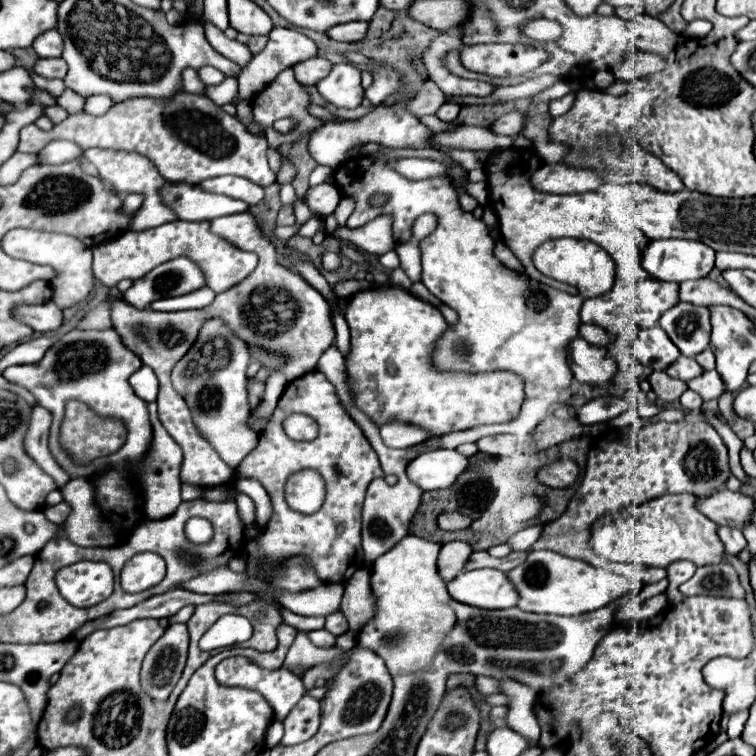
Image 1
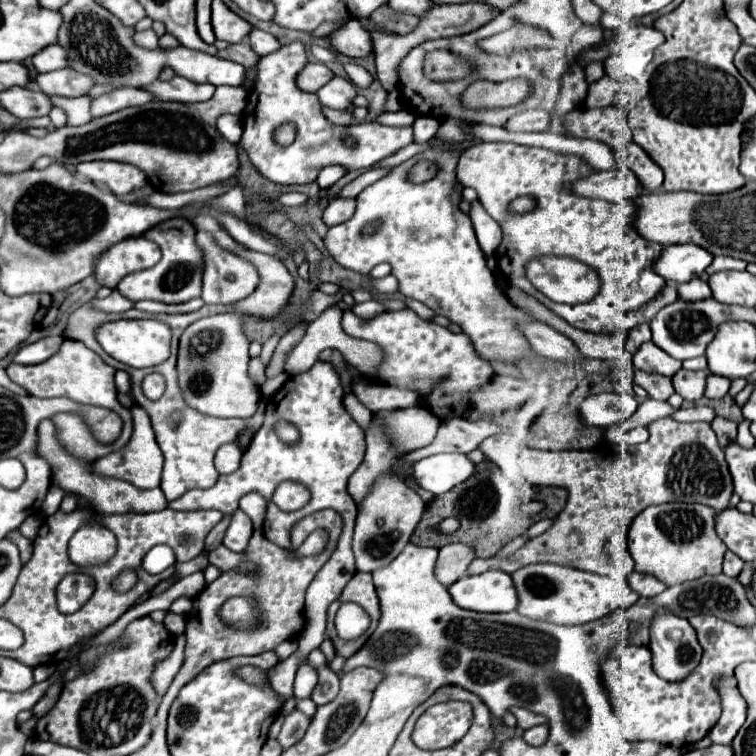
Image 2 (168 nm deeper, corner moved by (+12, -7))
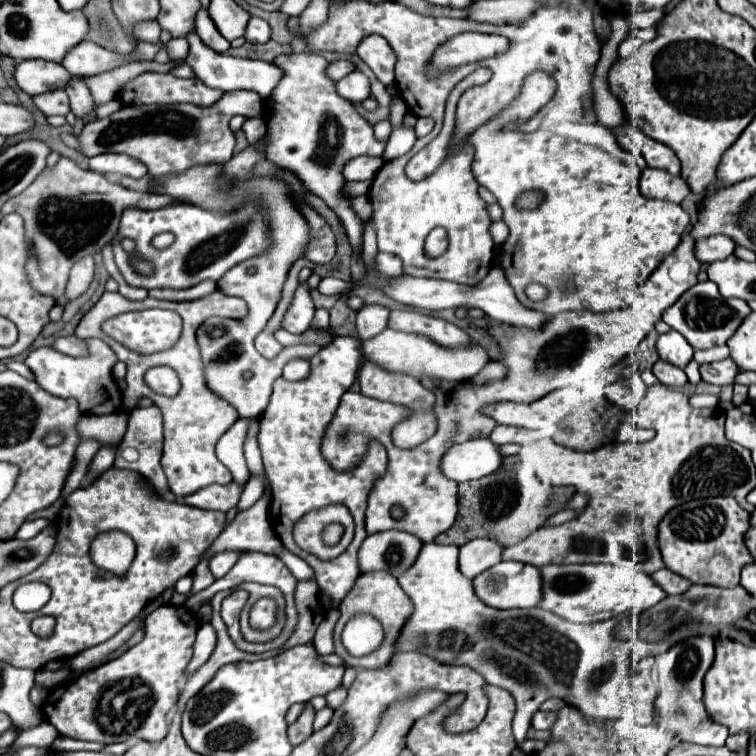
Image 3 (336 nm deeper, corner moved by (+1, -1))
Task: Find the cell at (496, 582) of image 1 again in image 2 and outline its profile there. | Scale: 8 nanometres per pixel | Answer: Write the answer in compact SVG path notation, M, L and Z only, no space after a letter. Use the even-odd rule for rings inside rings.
M504 571L468 575L448 587L458 607L480 613L506 613L518 607L512 577Z

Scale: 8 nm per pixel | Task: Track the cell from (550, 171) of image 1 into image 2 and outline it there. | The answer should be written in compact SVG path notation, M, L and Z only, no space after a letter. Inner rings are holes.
M618 167L614 171L598 171L588 179L580 179L572 185L572 191L592 199L604 201L632 201L644 195L644 187L628 167Z

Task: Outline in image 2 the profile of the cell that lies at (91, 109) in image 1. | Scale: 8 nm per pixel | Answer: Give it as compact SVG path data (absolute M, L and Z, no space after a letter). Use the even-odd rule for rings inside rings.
M122 87L122 89L116 89L112 93L106 93L98 99L94 99L92 117L102 117L102 115L114 113L114 111L124 109L124 107L142 105L142 103L148 103L150 99L152 97L146 91L140 91L140 89L134 89L134 87Z

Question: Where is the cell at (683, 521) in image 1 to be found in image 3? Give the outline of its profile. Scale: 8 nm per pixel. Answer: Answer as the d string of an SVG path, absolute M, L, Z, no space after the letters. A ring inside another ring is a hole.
M733 497L697 499L671 509L659 523L657 543L667 569L687 577L691 583L735 587L739 569L753 561L745 547L745 531L749 529L749 513L743 511Z

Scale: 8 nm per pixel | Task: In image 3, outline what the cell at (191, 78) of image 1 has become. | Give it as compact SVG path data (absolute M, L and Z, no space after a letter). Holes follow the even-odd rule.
M185 37L172 38L166 47L169 61L173 61L173 63L183 63L189 53L189 43Z

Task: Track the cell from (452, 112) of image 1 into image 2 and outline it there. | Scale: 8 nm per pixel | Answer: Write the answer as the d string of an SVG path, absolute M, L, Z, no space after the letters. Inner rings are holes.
M430 115L416 117L412 129L414 129L414 141L416 143L426 143L426 141L430 141L434 137L434 133L438 129L438 121L434 117L430 117Z

